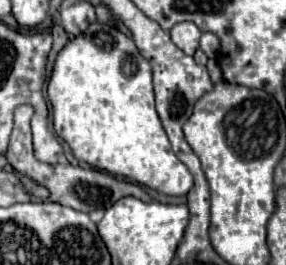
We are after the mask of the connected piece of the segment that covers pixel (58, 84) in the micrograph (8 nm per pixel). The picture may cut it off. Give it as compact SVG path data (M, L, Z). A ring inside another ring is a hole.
M104 24L104 28L94 26L90 36L88 34L74 36L58 52L46 92L52 104L54 130L70 146L72 154L78 160L86 164L94 164L92 168L96 170L104 170L114 176L128 178L132 182L144 184L168 196L188 194L188 190L194 184L194 178L172 152L168 136L154 110L150 62L138 52L134 40L126 32Z

